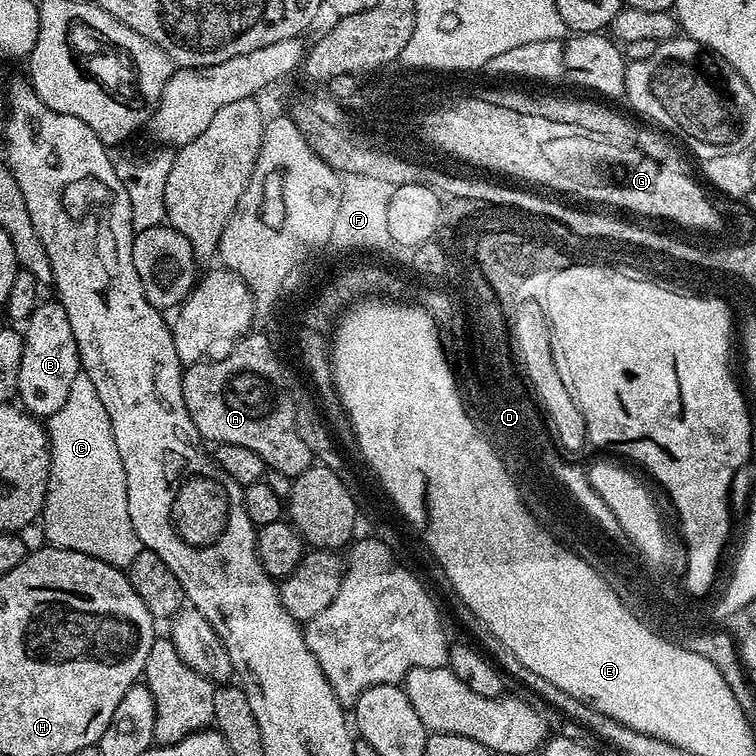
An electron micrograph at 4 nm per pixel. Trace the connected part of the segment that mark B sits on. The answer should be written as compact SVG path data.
M34 318L27 320L30 321L30 328L22 328L24 345L22 366L18 366L18 400L24 411L31 412L37 418L47 418L58 414L60 407L66 403L74 378L78 378L82 370L78 342L74 342L74 330L70 330L70 318L62 320L60 330L56 326L54 332L42 332L38 330L42 322L34 322Z

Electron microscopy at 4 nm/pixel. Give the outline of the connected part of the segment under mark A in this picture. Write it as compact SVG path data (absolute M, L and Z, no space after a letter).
M253 331L237 340L226 358L187 365L183 369L182 398L201 441L246 446L246 450L254 450L268 468L295 478L313 464L296 436L281 389L272 388L268 381L279 378L280 360L275 346L264 336L263 331Z

